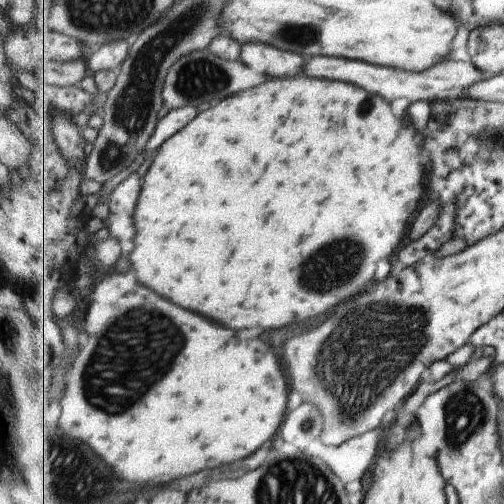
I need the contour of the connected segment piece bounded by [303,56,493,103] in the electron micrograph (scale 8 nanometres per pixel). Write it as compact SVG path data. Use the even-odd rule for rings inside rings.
M311 56L304 64L303 72L317 78L333 78L333 80L345 80L353 84L361 84L369 88L369 92L381 94L389 102L397 98L405 98L409 103L428 100L433 102L437 99L464 98L464 95L473 85L480 83L485 78L493 76L480 71L470 61L445 61L425 72L412 73L411 71L395 70L395 68L383 68L368 62L359 60L347 60L347 58L329 58L329 56Z

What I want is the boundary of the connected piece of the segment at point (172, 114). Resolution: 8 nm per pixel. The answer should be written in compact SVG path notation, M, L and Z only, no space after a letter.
M187 105L169 112L160 120L152 139L148 142L146 152L157 154L159 149L172 136L181 132L197 115L197 107Z

